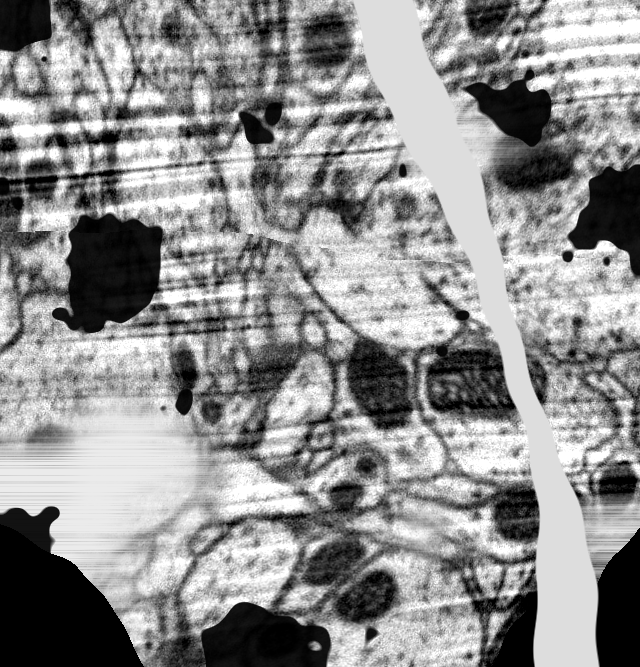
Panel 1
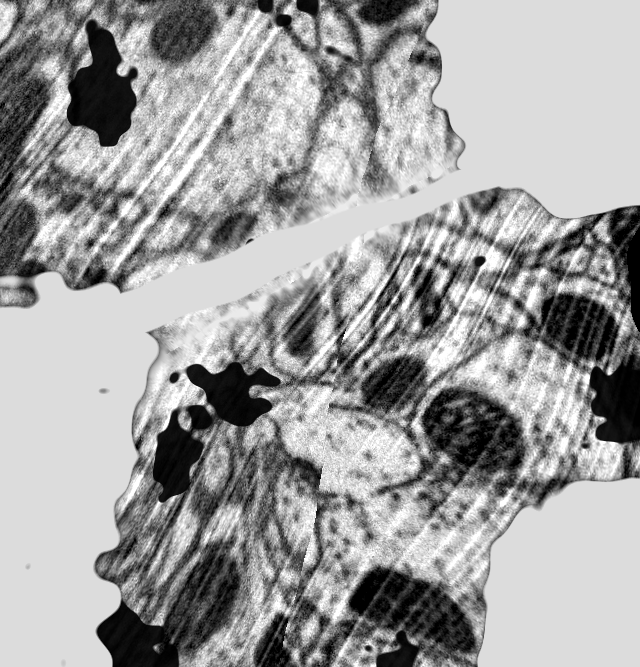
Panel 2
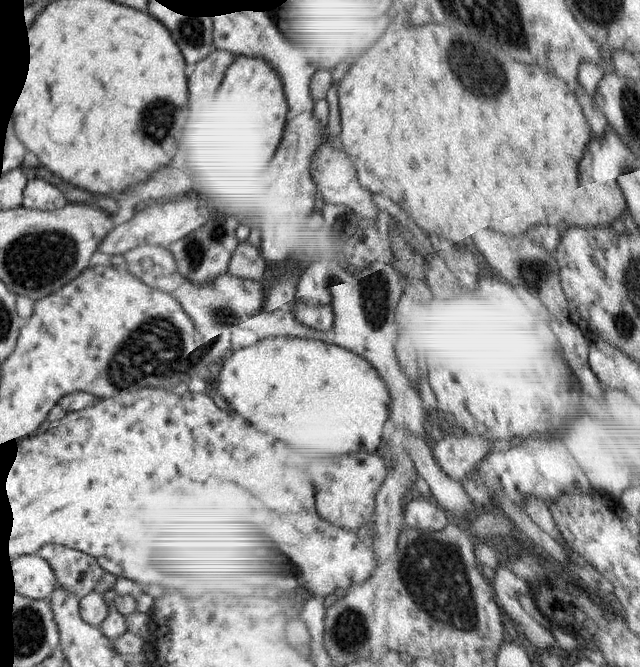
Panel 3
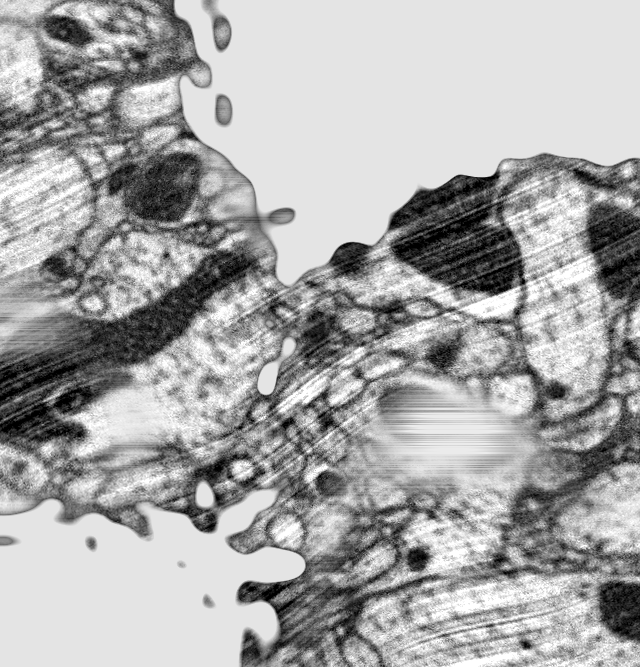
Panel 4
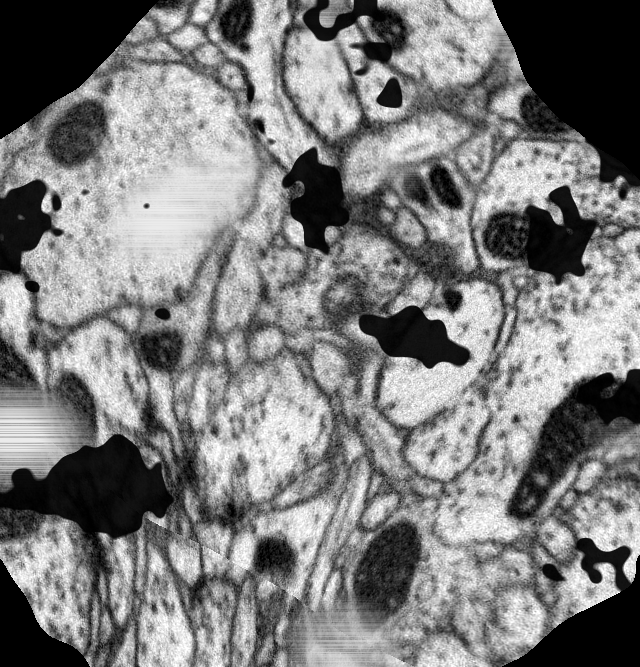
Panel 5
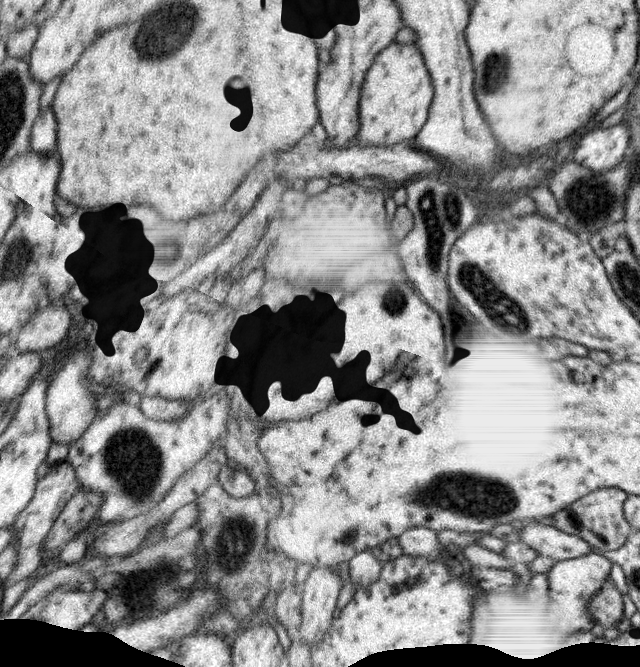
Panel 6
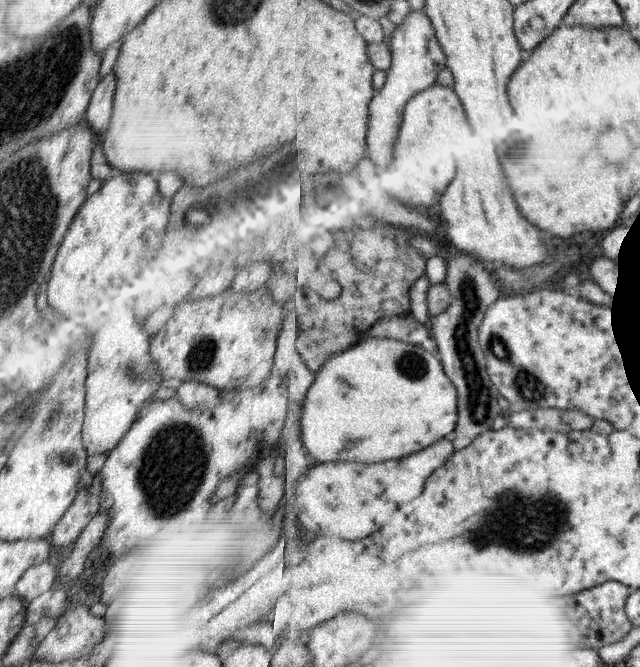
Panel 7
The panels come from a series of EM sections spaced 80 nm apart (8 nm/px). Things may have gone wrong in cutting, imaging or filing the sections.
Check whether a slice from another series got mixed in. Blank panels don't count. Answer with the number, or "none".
4

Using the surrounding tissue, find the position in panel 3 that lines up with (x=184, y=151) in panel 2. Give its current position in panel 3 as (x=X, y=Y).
(x=461, y=185)

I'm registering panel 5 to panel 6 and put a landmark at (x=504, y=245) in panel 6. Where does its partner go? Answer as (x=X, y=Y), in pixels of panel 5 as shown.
(x=506, y=183)

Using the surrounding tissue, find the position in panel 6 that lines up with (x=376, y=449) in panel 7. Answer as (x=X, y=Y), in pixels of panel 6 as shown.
(x=327, y=391)

